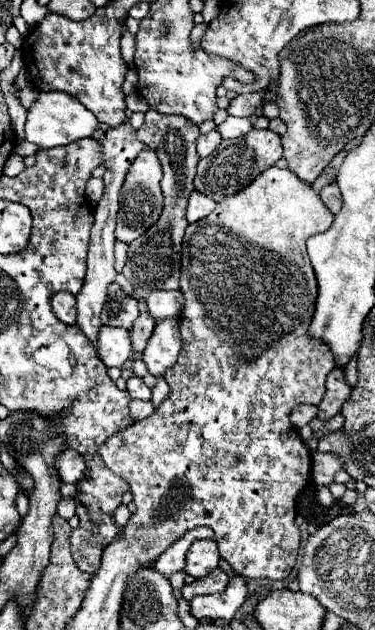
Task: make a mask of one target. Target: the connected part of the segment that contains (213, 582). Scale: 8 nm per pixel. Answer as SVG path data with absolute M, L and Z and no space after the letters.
M215 569L211 571L209 575L201 577L201 579L195 579L191 585L183 585L181 589L181 595L183 599L191 601L195 595L207 595L207 593L221 593L225 587L227 587L227 573L223 573L223 569Z

